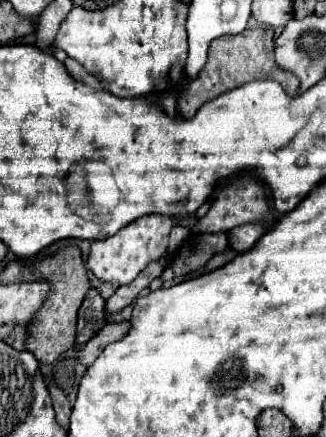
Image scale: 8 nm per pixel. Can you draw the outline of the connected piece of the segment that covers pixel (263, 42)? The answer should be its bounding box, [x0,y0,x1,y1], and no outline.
[177,27,299,117]

